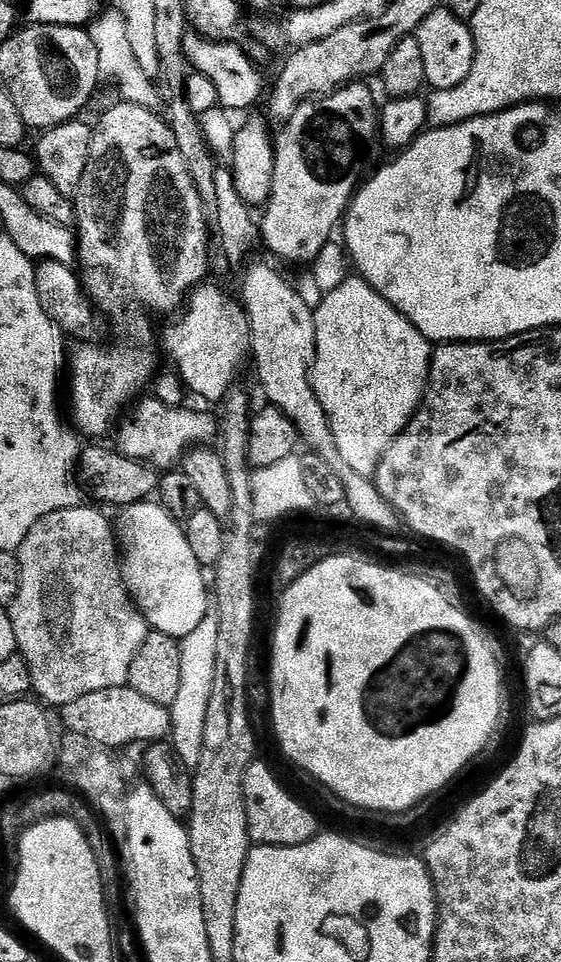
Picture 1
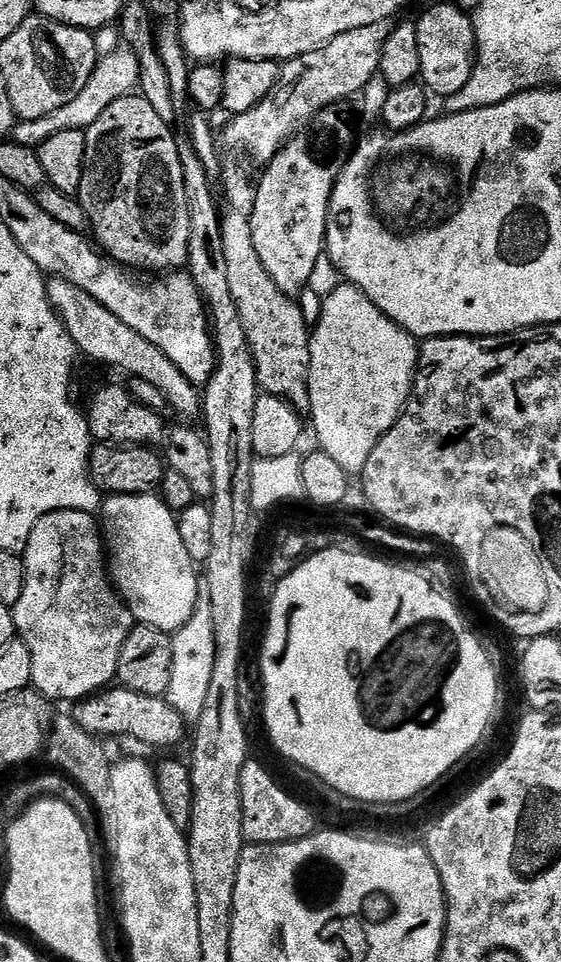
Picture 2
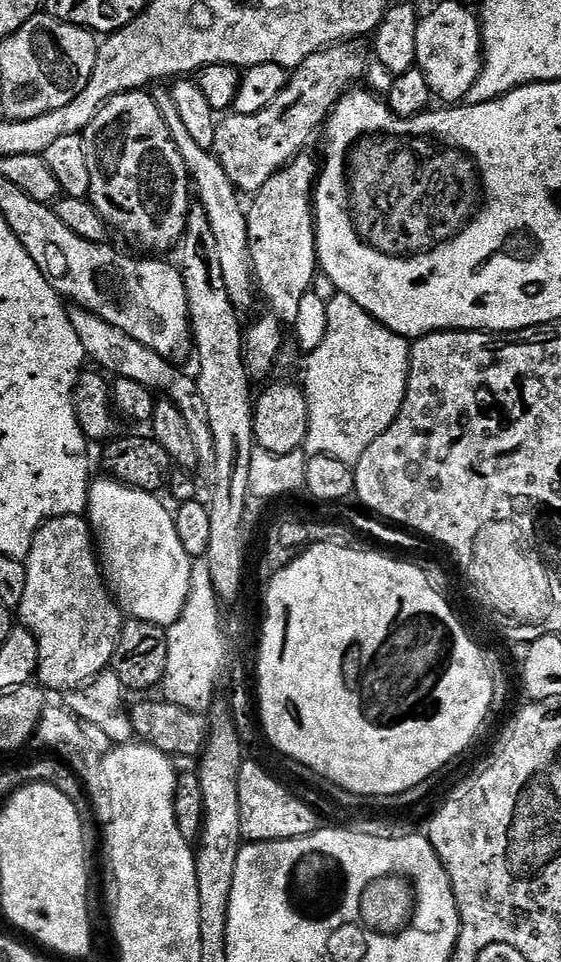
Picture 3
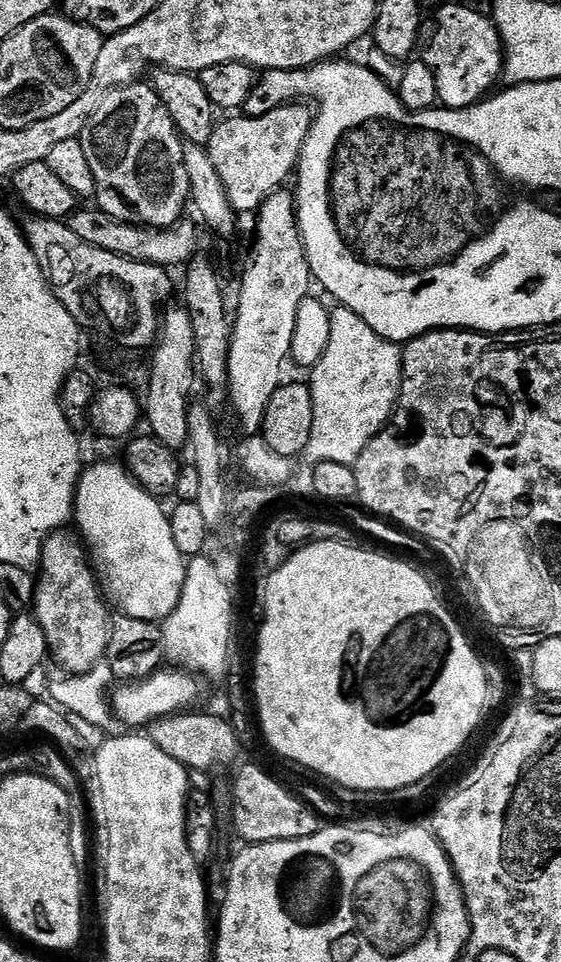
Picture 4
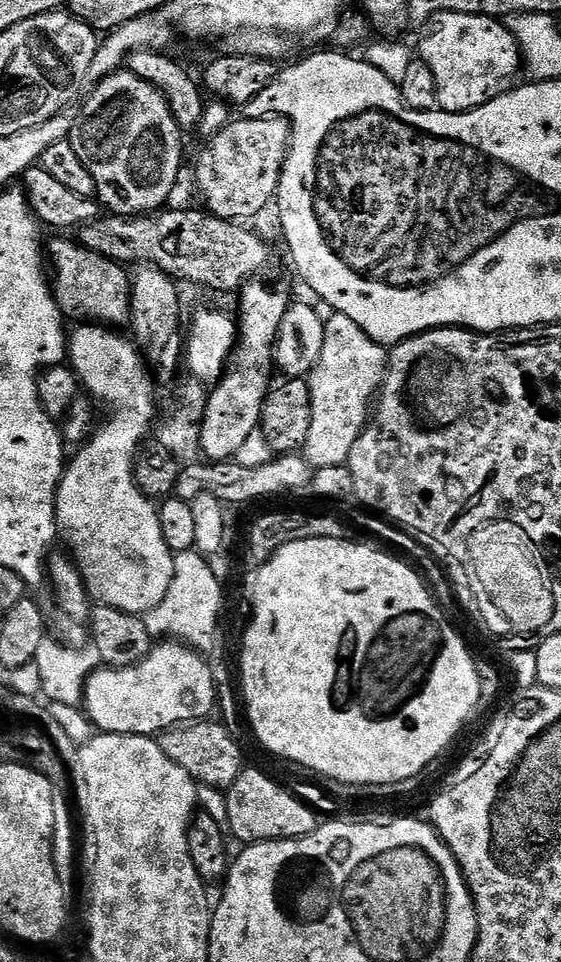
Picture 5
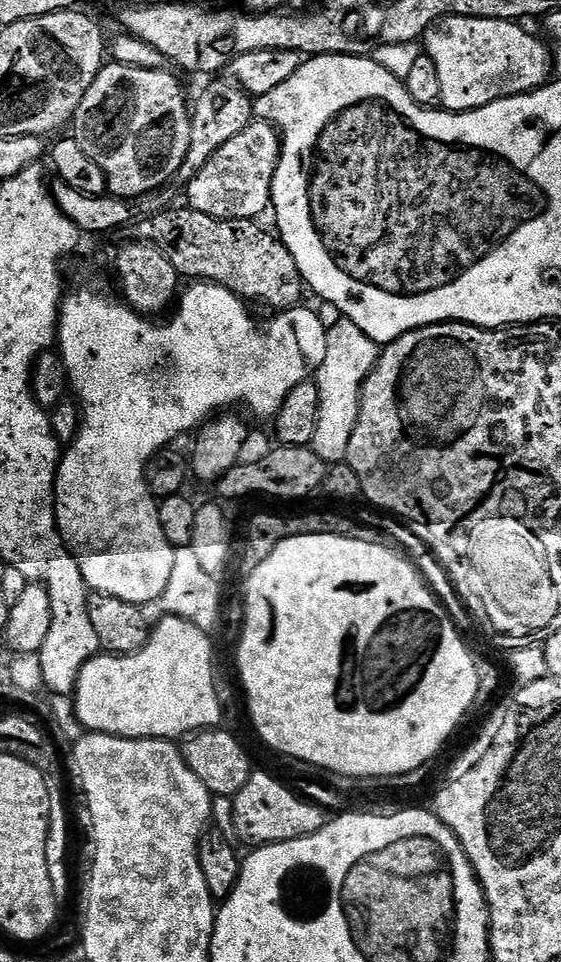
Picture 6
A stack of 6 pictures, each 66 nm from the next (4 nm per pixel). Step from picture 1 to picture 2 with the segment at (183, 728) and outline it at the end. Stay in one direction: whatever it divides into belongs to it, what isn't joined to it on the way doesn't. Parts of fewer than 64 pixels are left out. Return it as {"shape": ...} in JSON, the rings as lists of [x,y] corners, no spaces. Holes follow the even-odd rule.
{"shape":[[[207,579],[199,582],[199,602],[196,603],[196,612],[186,623],[172,636],[172,653],[174,662],[171,664],[170,690],[167,691],[165,700],[174,706],[186,720],[199,719],[205,708],[206,697],[210,690],[210,677],[214,670],[214,654],[216,653],[216,639],[214,638],[212,603],[209,600],[210,588]]]}

